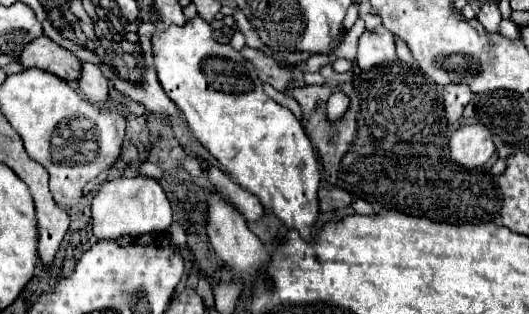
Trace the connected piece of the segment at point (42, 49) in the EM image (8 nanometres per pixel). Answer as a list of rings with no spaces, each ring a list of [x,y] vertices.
[[[46,35],[28,43],[28,47],[20,51],[18,61],[26,69],[36,67],[64,81],[76,81],[76,75],[80,73],[78,59],[70,51],[64,51],[64,47],[58,47],[56,43],[52,43],[52,39],[48,39]]]

